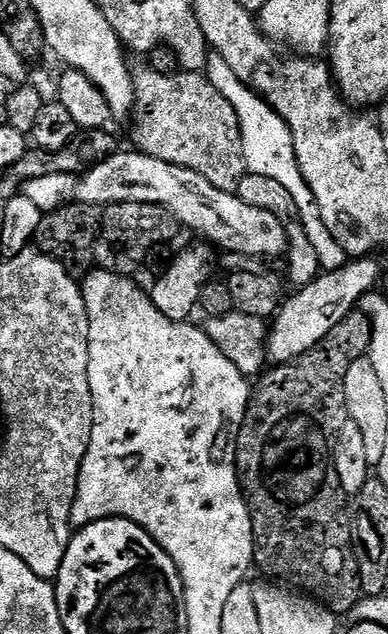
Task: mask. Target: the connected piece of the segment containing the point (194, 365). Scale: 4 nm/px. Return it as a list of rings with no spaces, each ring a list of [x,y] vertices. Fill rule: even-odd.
[[[93,270],[83,277],[82,291],[88,311],[88,373],[90,394],[94,402],[94,422],[90,434],[90,446],[80,467],[78,490],[72,503],[72,526],[79,530],[95,520],[119,518],[142,526],[166,550],[174,562],[184,583],[184,600],[226,600],[238,585],[245,583],[248,571],[253,571],[256,558],[256,539],[252,533],[252,515],[248,513],[248,501],[240,491],[240,477],[236,474],[236,436],[244,421],[250,399],[250,380],[243,376],[218,350],[207,336],[205,329],[195,328],[192,322],[166,318],[154,306],[151,295],[135,284],[135,279],[121,278],[115,272]]]

